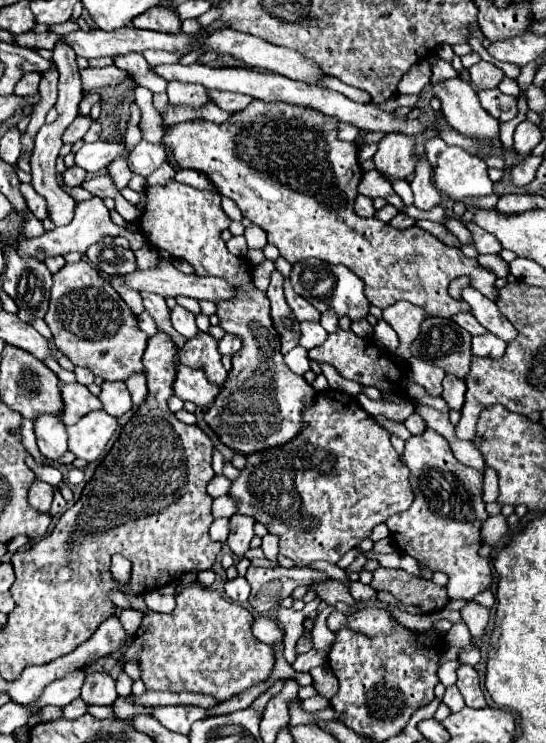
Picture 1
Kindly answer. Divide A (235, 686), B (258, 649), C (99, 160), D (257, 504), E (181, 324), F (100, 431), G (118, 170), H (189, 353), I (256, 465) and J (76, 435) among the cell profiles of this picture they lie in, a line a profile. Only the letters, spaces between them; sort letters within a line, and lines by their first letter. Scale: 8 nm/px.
A B
C
D I
E
F J
G
H

